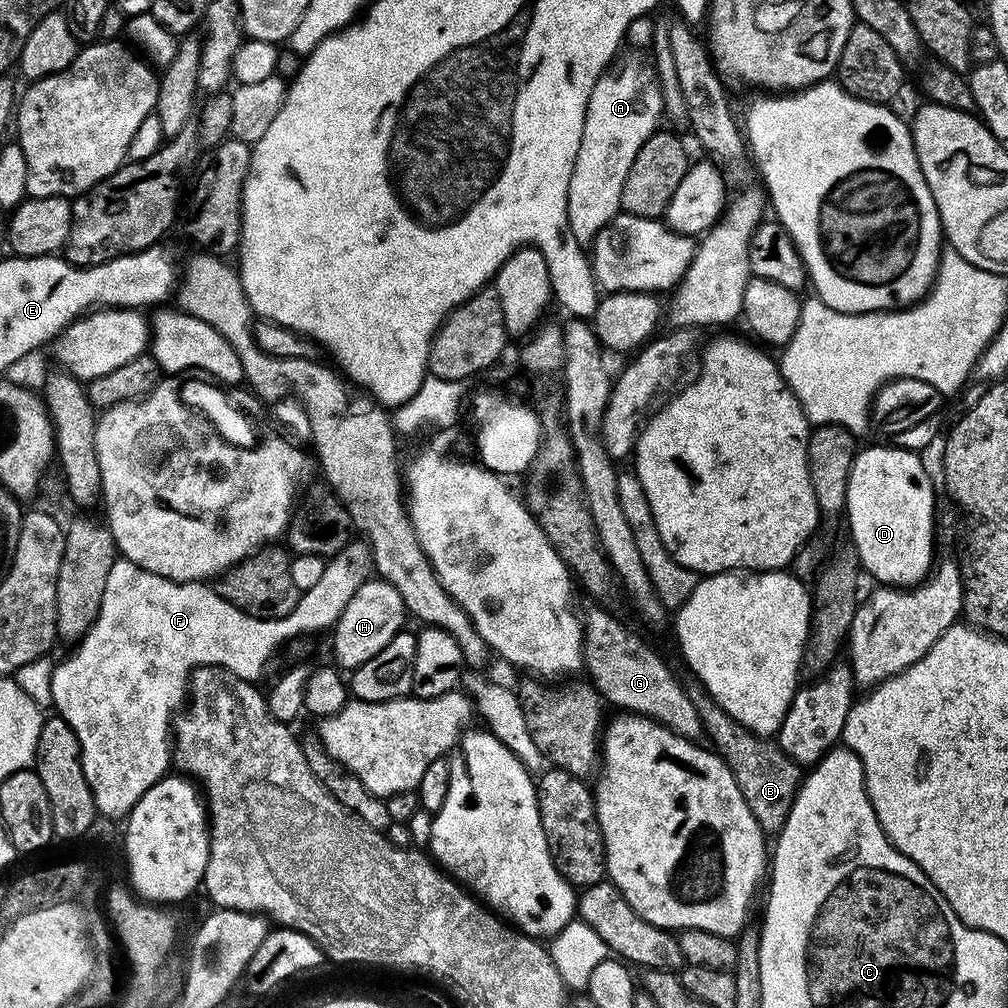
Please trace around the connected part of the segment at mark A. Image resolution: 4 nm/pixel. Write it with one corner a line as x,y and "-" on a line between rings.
640,56
622,60
600,75
590,94
586,122
582,126
582,142
570,174
568,225
574,238
585,246
591,245
621,211
622,186
626,174
630,174
630,162
634,162
638,150
642,150
642,142
661,127
660,118
665,115
663,92
655,67

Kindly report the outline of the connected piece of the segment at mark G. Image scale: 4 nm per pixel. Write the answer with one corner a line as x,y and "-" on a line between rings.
596,606
596,609
589,614
588,620
583,621
584,625
584,662
583,667
588,668
587,679
601,697
609,705
617,704
617,709
623,710
628,714
639,716
649,716
651,720
666,725
670,730
674,730
679,736
684,736
688,740
699,741
702,736
702,725
700,715
692,700
689,698
685,685
679,684
672,677
672,672
668,669
663,658
643,640
636,632
631,632
620,620
615,620
608,612
603,612
603,607

